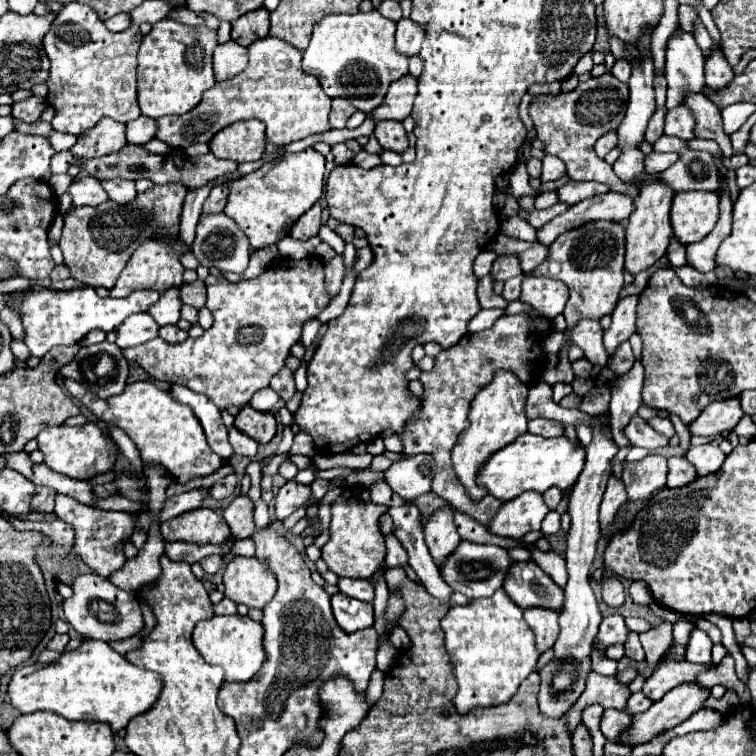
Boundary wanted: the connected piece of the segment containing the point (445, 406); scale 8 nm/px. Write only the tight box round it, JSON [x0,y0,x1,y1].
[399,310,547,526]

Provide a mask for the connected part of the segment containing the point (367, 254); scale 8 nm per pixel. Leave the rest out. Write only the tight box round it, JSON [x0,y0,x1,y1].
[355,246,373,272]

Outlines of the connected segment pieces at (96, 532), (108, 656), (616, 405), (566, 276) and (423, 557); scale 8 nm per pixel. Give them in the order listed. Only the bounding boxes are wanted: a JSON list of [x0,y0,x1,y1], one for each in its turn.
[[55,494,153,576],[9,640,161,734],[611,360,643,448],[529,220,625,326],[388,506,451,602]]

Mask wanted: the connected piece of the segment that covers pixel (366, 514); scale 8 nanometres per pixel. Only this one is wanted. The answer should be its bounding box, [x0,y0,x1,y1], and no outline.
[321,488,387,578]

